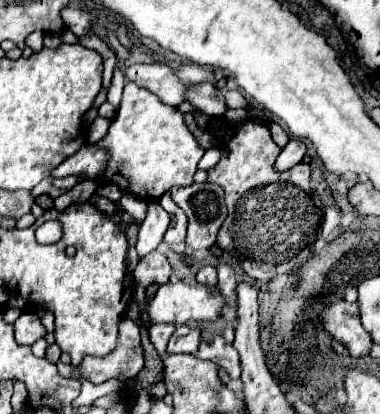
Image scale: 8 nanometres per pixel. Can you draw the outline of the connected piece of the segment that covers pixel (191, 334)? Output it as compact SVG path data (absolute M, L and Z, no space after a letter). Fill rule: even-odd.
M179 326L169 340L169 354L185 352L185 354L195 354L201 342L201 330L193 326Z

